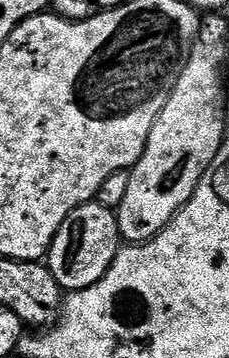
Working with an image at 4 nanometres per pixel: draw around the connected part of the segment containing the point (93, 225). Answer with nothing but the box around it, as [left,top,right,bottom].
[47,200,123,292]

